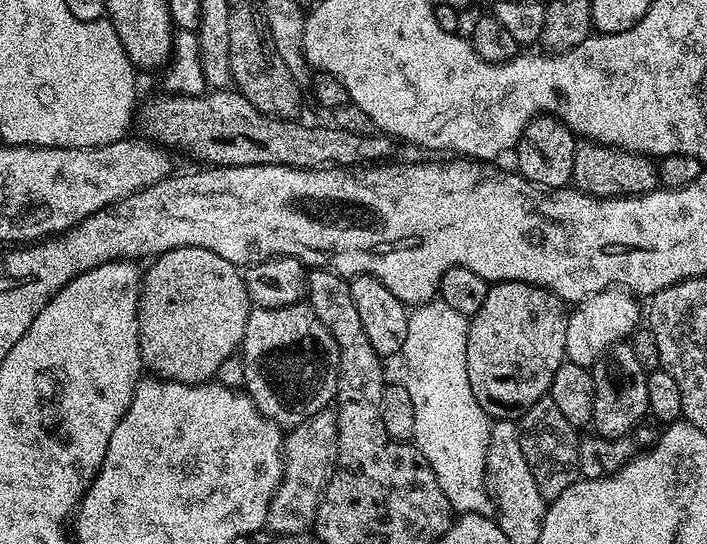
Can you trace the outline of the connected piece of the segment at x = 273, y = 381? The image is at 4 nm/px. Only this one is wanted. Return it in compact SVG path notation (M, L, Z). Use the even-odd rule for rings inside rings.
M307 302L281 308L253 307L248 313L248 325L244 331L242 359L246 366L244 388L246 395L256 403L256 408L266 418L281 426L295 426L306 422L314 414L325 411L335 401L336 383L340 377L338 346L322 326L318 314Z

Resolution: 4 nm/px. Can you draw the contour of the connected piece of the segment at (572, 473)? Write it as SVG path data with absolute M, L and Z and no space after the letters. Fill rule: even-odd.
M550 398L539 400L524 409L518 420L520 433L518 442L522 446L522 455L526 457L526 466L530 466L530 474L534 474L534 482L538 482L538 490L543 494L545 501L557 500L566 490L581 479L578 466L578 446L581 433L571 424L566 422L562 410L554 406Z

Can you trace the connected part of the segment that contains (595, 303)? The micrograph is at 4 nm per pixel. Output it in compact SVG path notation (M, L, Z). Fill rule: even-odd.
M610 288L607 292L599 292L589 296L587 300L581 300L571 309L568 325L566 326L566 350L564 351L567 363L577 364L586 369L591 369L599 356L603 356L609 348L627 341L628 335L636 328L636 323L641 323L642 308L639 308L637 297L633 293L625 292L619 288Z

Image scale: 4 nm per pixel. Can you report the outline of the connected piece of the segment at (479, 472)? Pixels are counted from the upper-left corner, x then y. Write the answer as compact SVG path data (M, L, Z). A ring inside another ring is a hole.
M439 298L413 307L408 314L402 353L405 368L402 383L410 390L410 402L414 402L412 440L426 462L430 462L453 513L491 517L494 509L484 487L484 467L492 424L482 406L478 406L466 374L469 323L469 317L458 314L458 310L446 306Z

